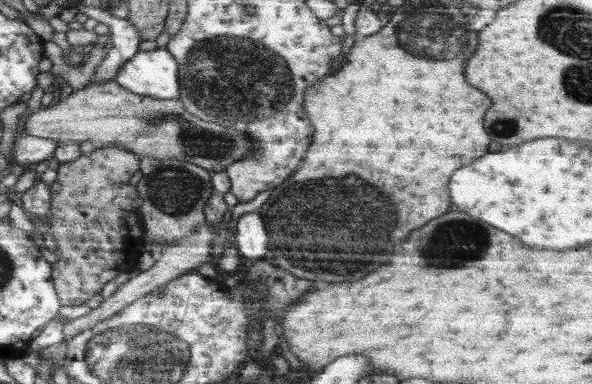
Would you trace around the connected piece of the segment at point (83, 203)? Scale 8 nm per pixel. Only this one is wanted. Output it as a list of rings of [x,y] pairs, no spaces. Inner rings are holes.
[[[110,145],[95,149],[91,154],[83,155],[76,161],[64,163],[57,170],[58,181],[51,187],[52,209],[47,216],[50,233],[59,249],[58,261],[54,264],[56,287],[64,306],[81,307],[95,295],[105,289],[123,271],[138,268],[139,257],[144,252],[141,239],[144,238],[144,219],[141,217],[143,198],[140,192],[129,184],[131,179],[141,172],[142,157],[133,150]]]

